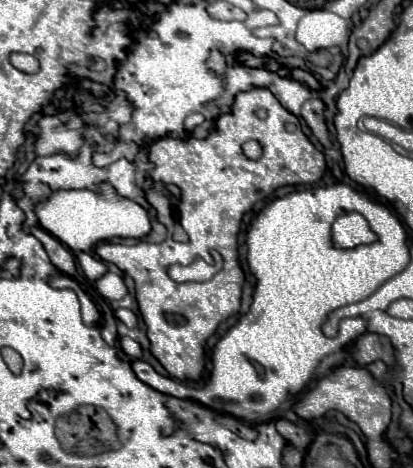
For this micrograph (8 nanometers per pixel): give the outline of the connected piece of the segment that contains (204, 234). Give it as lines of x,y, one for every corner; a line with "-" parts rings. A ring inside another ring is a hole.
245,101
245,103
235,103
233,113
219,117
217,129
207,139
189,139
189,141
181,141
181,139
173,139
173,137
159,139
155,143
155,155
151,155
151,161
155,163
155,171
151,171
153,189
147,191
147,199
157,209
159,221
163,225
167,225
165,241
161,241
157,245
143,243
141,247
104,242
97,247
97,255
103,261
115,263
119,269
123,269
135,281
137,303
139,303
143,321
147,325
147,337
151,341
153,357
173,377
177,377
181,381
189,381
189,379
199,381
203,375
203,369
205,369
203,347
205,347
207,337
211,337
215,333
215,329
219,327
221,321
225,321
229,315
233,315
241,309
241,289
245,285
245,275
239,265
237,233
239,233
243,215
247,211
251,211
259,199
271,195
275,189
279,189
283,185
307,185
307,183
319,181
325,171
325,157
315,145
311,145
309,139
305,139
299,117
289,113
287,109
283,109
283,105
279,101
261,101
261,103
-
255,109
265,109
267,117
259,119
255,115
-
251,139
255,139
263,149
263,155
259,159
245,157
245,153
241,149
243,143
247,143
-
165,183
175,183
177,187
181,187
181,201
177,201
175,197
171,197
165,191
165,187
163,187
-
177,227
181,227
187,233
185,243
173,241
173,231
-
211,251
219,251
225,259
223,269
217,275
213,275
211,281
203,281
199,285
179,285
167,275
167,269
171,265
191,265
197,257
201,257
207,263
213,263

